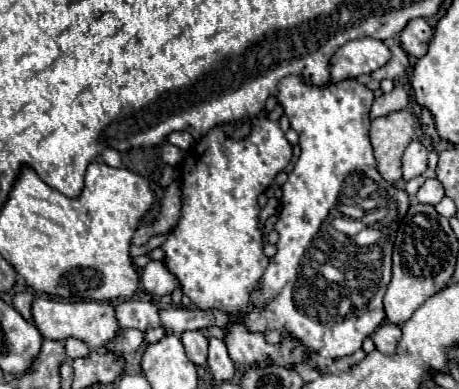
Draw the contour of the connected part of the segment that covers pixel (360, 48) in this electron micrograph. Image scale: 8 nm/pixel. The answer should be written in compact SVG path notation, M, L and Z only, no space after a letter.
M359 38L341 46L331 60L331 78L341 82L361 74L373 74L391 60L391 50L375 38Z

